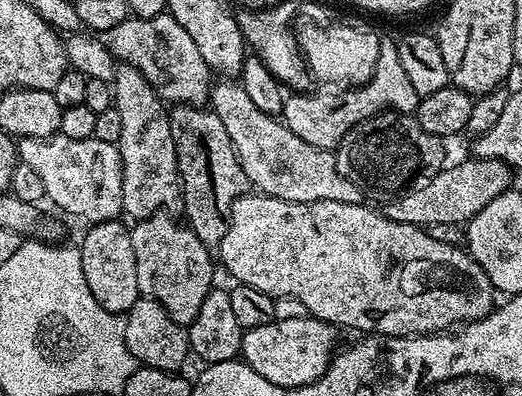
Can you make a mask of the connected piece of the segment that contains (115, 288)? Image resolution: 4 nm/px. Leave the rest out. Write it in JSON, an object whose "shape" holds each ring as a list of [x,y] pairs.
{"shape":[[[121,220],[112,222],[94,222],[88,227],[85,239],[79,242],[83,276],[87,276],[87,288],[91,288],[91,296],[107,308],[107,312],[119,315],[126,314],[135,304],[137,298],[142,297],[137,275],[137,261],[135,248],[131,248],[130,227],[124,226]]]}

